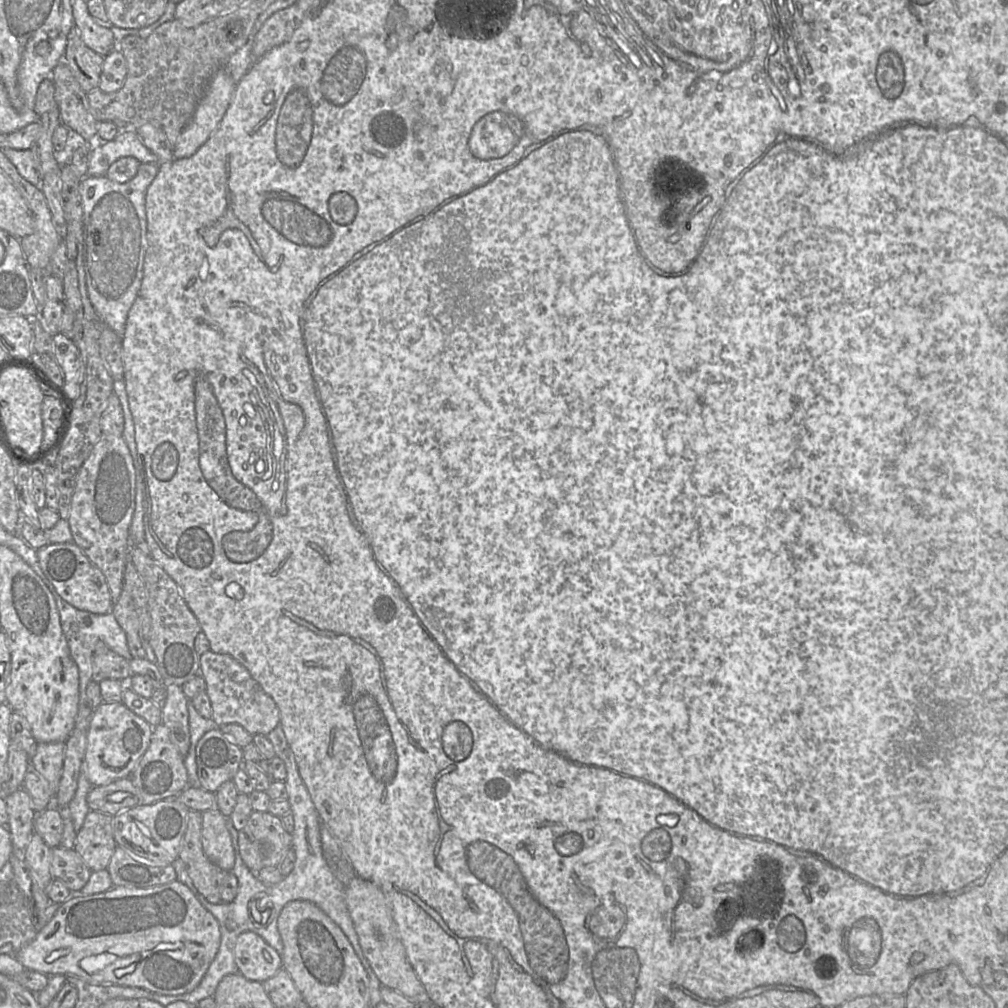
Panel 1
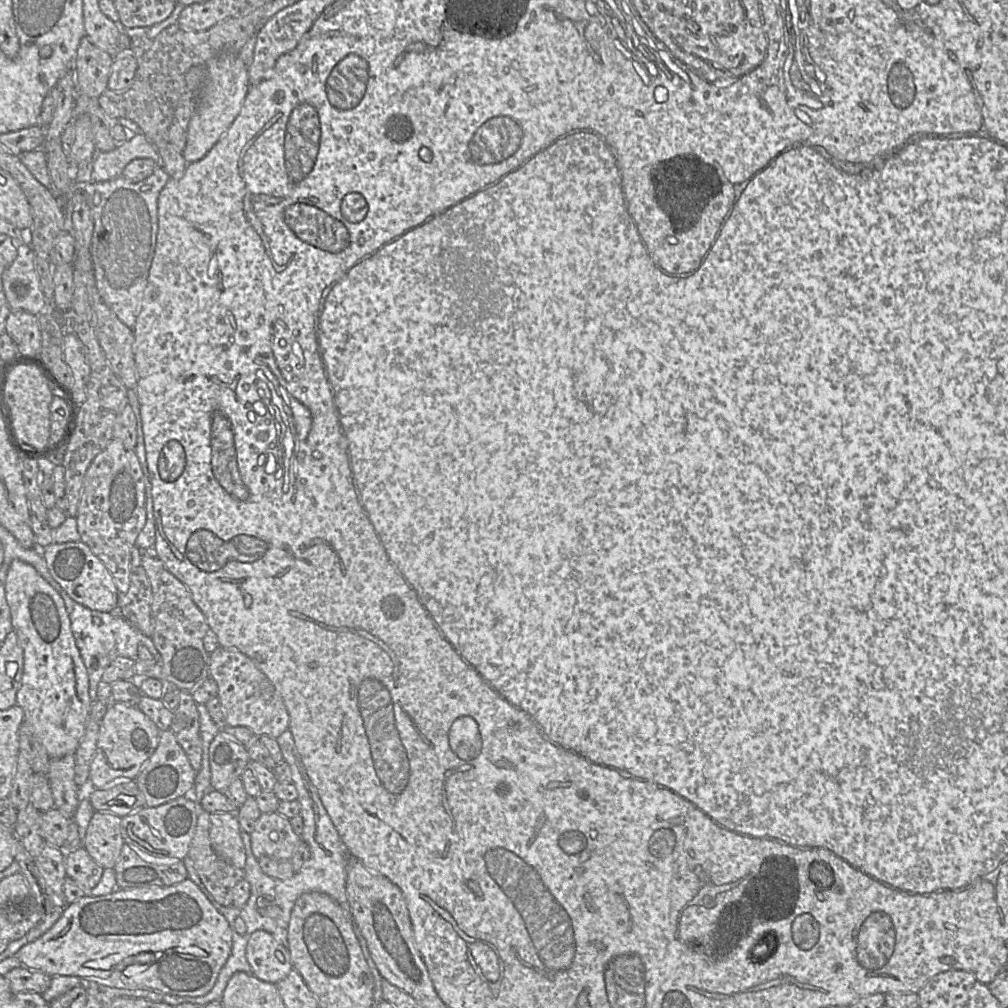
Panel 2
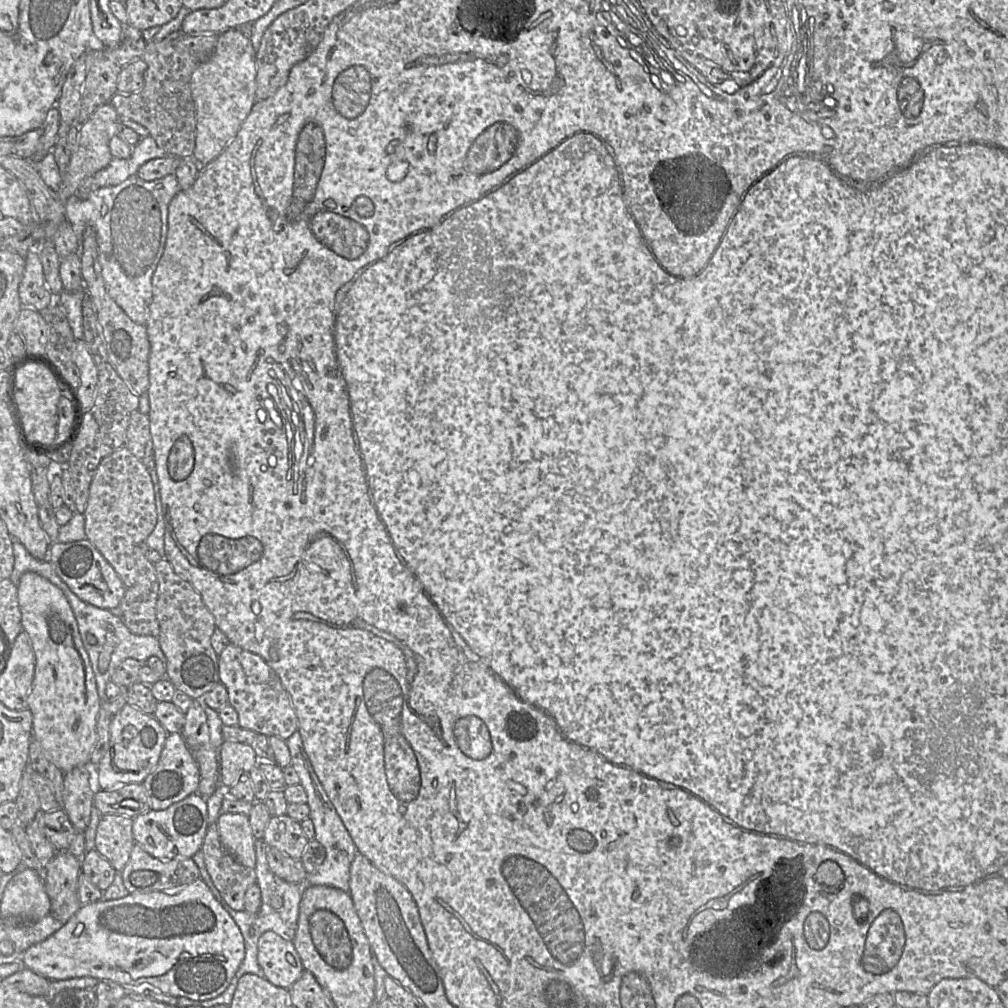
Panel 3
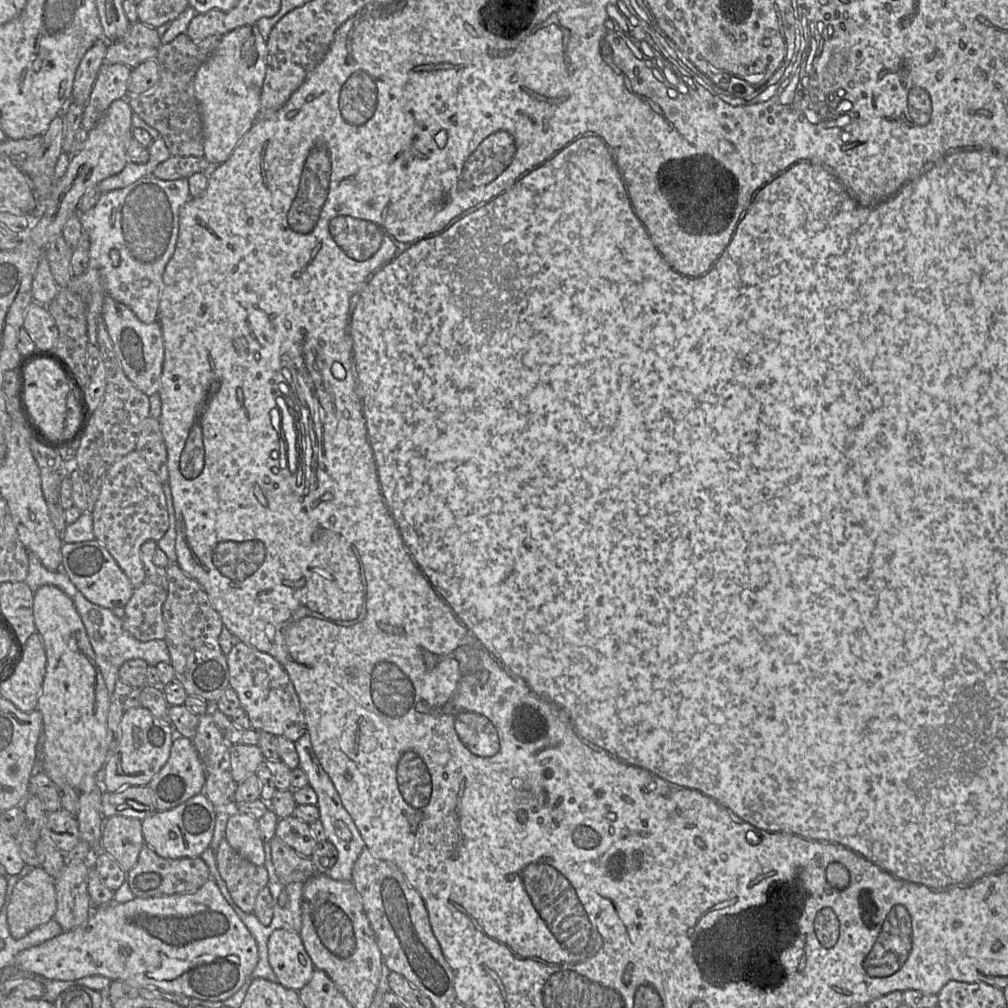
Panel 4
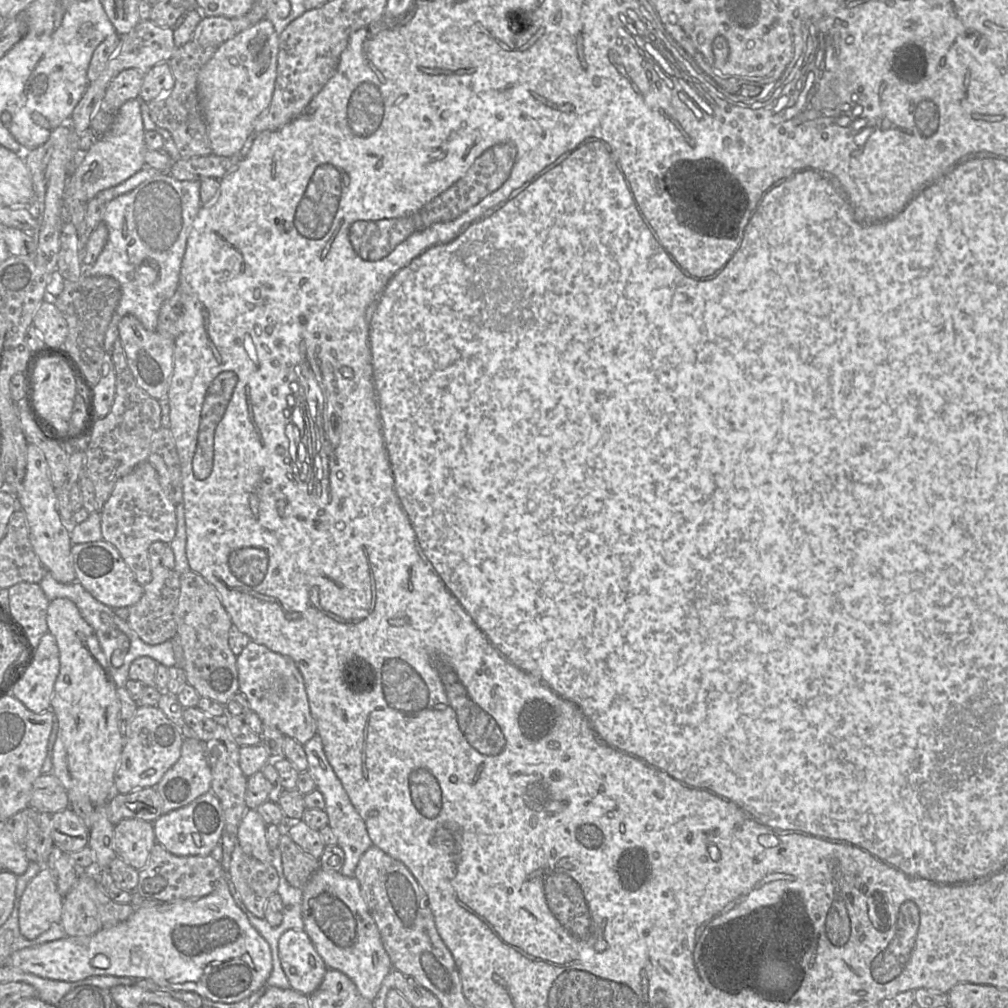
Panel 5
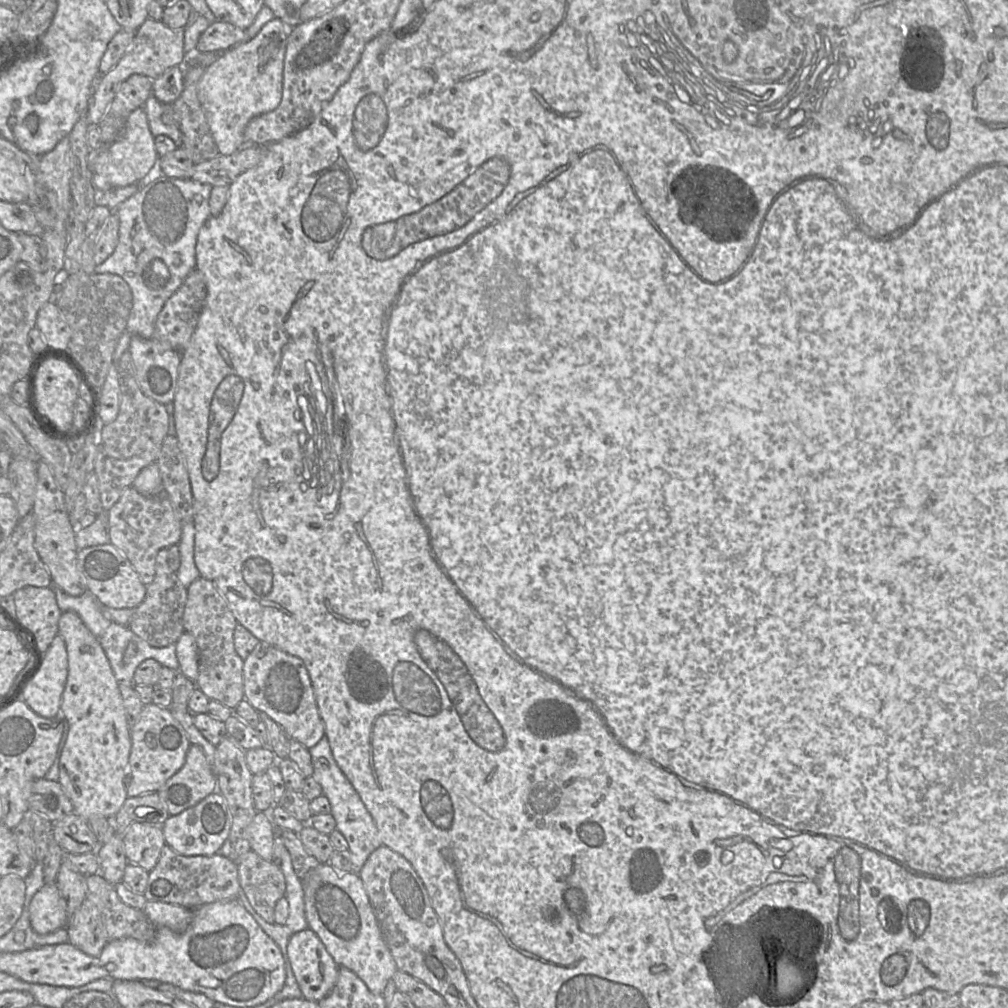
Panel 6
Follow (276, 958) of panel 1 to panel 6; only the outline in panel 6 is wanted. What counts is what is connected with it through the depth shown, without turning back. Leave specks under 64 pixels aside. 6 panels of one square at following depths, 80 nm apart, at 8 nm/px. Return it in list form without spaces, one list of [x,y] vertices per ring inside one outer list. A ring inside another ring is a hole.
[[[309,928],[291,936],[287,954],[303,997],[319,1002],[335,986],[339,966]]]

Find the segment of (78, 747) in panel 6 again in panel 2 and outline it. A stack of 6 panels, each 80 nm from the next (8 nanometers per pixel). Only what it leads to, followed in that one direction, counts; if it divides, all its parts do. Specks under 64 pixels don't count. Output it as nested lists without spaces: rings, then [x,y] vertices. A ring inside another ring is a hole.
[[[15,559],[10,563],[3,582],[13,631],[24,653],[23,676],[16,695],[16,705],[23,709],[25,721],[30,724],[51,758],[74,755],[84,734],[92,699],[89,692],[88,672],[76,646],[65,603],[33,566],[21,560]]]

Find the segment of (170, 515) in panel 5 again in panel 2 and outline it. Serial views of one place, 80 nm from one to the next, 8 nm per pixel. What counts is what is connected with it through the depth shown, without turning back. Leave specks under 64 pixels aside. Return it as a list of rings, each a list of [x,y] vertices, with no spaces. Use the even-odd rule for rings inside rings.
[[[113,439],[91,462],[78,504],[77,529],[84,542],[111,574],[123,600],[130,586],[132,549],[147,522],[146,482],[136,452]]]

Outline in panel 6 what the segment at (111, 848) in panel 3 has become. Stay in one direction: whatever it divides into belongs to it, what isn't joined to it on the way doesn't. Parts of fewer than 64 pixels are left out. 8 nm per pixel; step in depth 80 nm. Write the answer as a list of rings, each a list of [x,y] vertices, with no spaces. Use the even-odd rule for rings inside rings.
[[[133,822],[122,837],[124,851],[128,862],[138,865],[146,871],[151,871],[157,864],[161,849],[166,844],[164,834],[160,825],[151,823]]]

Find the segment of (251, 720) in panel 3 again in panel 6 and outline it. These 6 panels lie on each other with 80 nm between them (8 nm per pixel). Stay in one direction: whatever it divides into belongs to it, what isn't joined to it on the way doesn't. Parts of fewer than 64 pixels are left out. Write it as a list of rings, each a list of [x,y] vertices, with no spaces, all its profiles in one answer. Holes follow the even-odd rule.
[[[260,641],[244,660],[243,676],[247,701],[280,725],[291,739],[310,749],[325,736],[325,724],[318,710],[311,678],[300,658]]]

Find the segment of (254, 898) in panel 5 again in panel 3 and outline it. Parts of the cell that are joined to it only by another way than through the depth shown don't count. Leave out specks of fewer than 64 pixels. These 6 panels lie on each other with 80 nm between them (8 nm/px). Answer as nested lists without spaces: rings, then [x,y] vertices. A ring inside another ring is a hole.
[[[209,823],[200,853],[224,902],[236,911],[245,911],[245,893],[250,886],[257,884],[255,870],[239,864],[223,848],[213,823]]]

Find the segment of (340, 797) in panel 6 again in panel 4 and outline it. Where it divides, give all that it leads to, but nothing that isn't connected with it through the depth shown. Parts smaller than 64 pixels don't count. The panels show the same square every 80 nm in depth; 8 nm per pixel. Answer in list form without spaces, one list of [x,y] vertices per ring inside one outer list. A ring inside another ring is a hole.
[[[307,732],[295,741],[295,748],[299,756],[299,768],[305,772],[309,786],[311,786],[317,794],[318,801],[316,806],[319,809],[319,821],[321,821],[323,825],[327,841],[332,843],[338,851],[336,863],[325,874],[337,881],[351,880],[353,866],[359,854],[365,848],[365,842],[352,817],[343,806],[341,798],[329,775],[321,766]]]

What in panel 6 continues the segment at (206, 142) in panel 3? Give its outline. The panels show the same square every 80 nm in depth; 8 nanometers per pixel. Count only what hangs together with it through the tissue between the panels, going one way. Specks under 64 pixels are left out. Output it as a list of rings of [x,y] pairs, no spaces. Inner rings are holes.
[[[274,18],[249,41],[222,52],[201,76],[197,97],[219,154],[231,155],[244,147],[243,132],[249,121],[279,106],[288,33],[286,24]]]

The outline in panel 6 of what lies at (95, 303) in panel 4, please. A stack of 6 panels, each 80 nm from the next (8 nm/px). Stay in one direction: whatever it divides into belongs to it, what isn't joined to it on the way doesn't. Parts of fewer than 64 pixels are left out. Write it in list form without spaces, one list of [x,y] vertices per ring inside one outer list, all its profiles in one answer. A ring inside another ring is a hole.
[[[157,174],[134,195],[112,209],[112,213],[115,213],[119,219],[118,244],[114,252],[103,263],[96,266],[94,274],[110,273],[120,276],[129,285],[133,296],[134,307],[128,318],[127,332],[120,338],[113,355],[116,365],[123,352],[128,350],[132,335],[152,338],[155,321],[166,301],[195,269],[197,237],[203,224],[212,216],[209,206],[212,188],[210,184]]]

